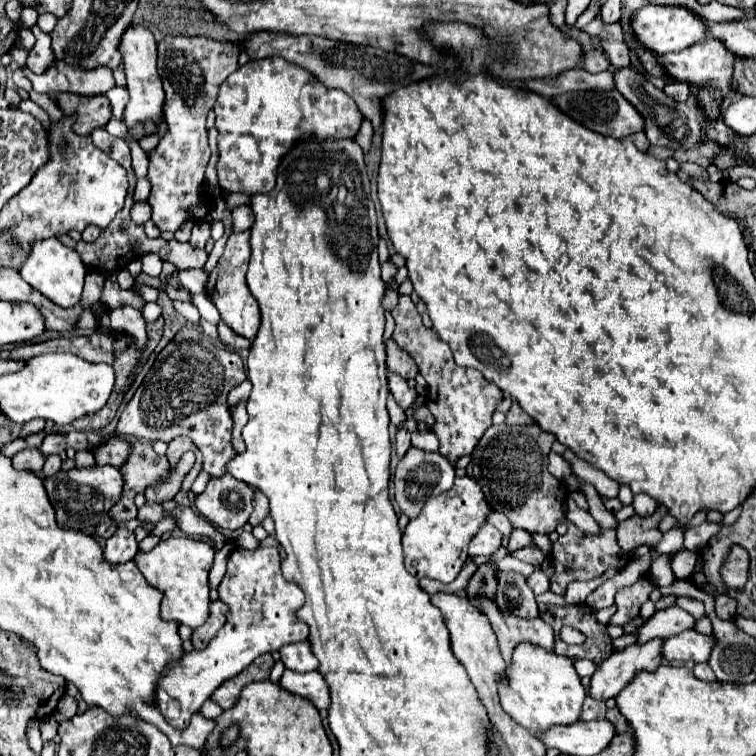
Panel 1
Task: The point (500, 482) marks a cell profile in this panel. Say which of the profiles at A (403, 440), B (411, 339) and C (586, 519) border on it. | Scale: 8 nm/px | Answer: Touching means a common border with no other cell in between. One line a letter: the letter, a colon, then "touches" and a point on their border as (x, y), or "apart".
A: apart
B: touches (479, 439)
C: touches (565, 508)

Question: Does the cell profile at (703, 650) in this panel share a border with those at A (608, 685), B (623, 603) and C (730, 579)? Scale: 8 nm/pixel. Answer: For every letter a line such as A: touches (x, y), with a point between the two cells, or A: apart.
A: touches (660, 650)
B: apart
C: apart

